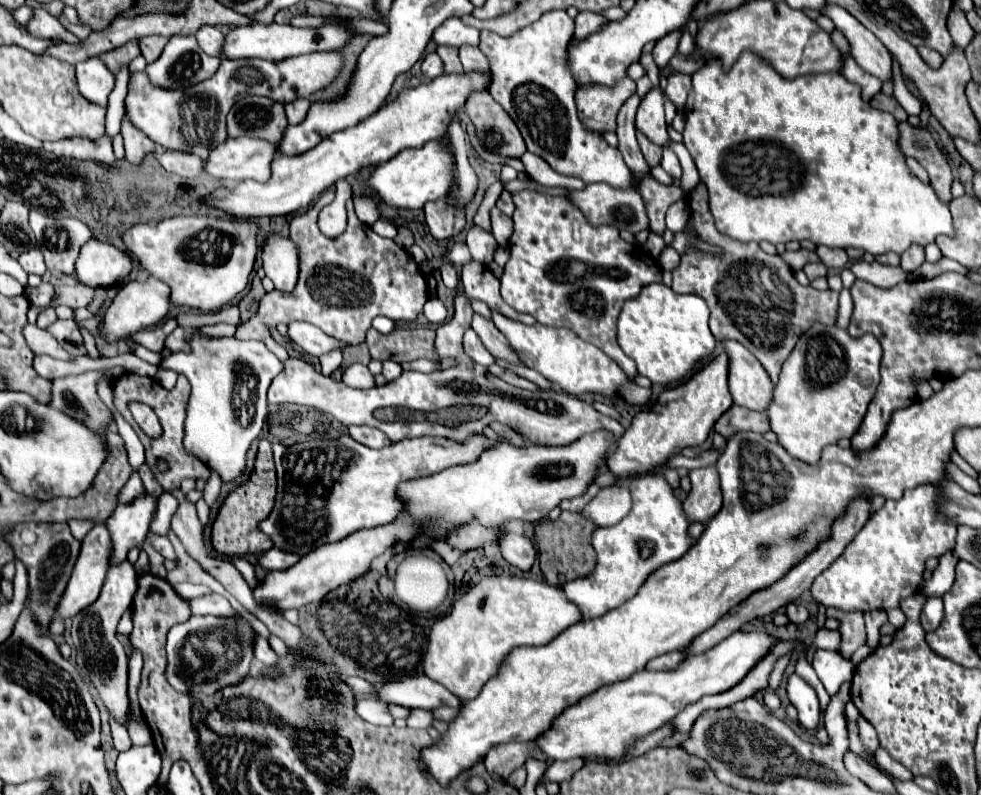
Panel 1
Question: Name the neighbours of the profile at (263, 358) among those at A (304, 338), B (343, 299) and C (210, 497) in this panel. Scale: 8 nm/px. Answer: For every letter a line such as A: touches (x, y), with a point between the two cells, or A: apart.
A: apart
B: touches (264, 344)
C: touches (218, 476)

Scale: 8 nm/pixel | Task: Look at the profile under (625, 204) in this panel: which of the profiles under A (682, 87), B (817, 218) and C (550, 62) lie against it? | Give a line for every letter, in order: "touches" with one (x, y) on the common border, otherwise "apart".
A: apart
B: apart
C: touches (611, 186)

